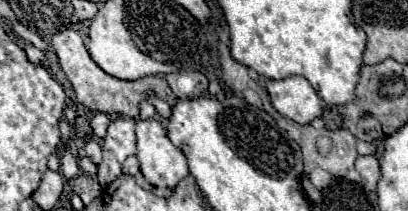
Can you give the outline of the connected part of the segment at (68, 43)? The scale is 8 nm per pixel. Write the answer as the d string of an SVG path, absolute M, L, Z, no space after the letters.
M64 30L64 32L54 34L50 46L56 52L60 66L62 66L64 74L68 76L68 80L70 80L74 92L76 92L78 104L82 104L90 110L98 110L98 112L104 112L104 114L122 114L122 116L130 116L130 118L138 120L138 104L150 96L150 90L154 92L154 96L158 96L160 100L166 100L168 104L178 102L178 98L174 96L174 92L170 90L168 82L162 76L146 76L146 78L128 82L128 80L118 80L118 78L106 74L90 58L90 54L88 54L88 50L82 42L82 36L76 30Z

